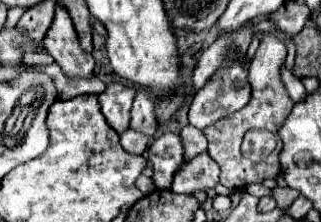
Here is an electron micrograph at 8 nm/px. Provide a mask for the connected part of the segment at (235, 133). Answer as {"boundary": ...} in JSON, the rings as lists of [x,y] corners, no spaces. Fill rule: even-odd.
{"boundary":[[[263,32],[263,40],[251,60],[251,68],[249,68],[249,82],[253,86],[251,92],[251,100],[247,102],[247,106],[243,106],[241,110],[217,120],[213,126],[209,126],[203,134],[209,140],[209,156],[213,160],[217,160],[217,164],[221,166],[221,184],[227,188],[247,188],[253,182],[263,182],[265,178],[277,178],[279,174],[279,152],[281,152],[281,144],[277,144],[277,148],[261,162],[251,162],[247,158],[243,158],[241,154],[241,140],[243,134],[251,128],[267,128],[269,132],[277,134],[277,130],[281,128],[281,124],[285,122],[285,118],[289,116],[291,108],[293,108],[293,100],[289,98],[285,84],[281,82],[281,68],[285,64],[287,58],[287,44],[283,38],[279,36],[271,36],[269,32]]]}

